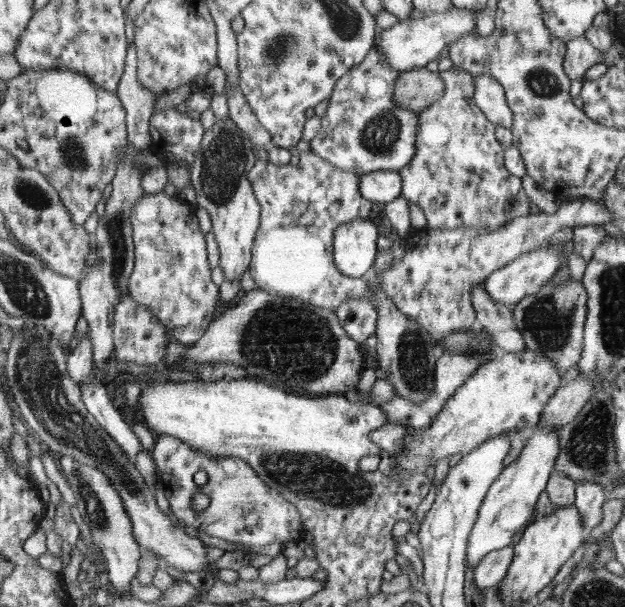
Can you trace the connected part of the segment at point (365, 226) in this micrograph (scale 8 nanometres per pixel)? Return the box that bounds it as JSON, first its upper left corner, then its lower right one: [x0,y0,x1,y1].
[337,219,377,278]

